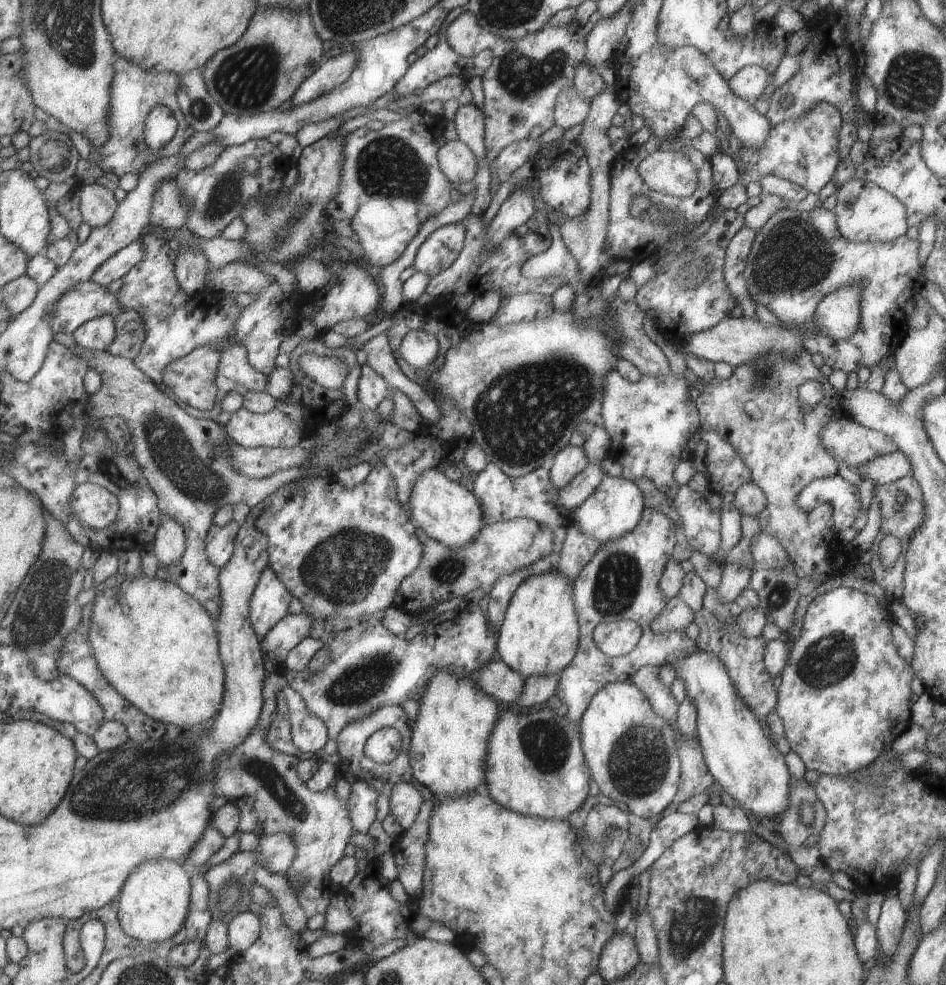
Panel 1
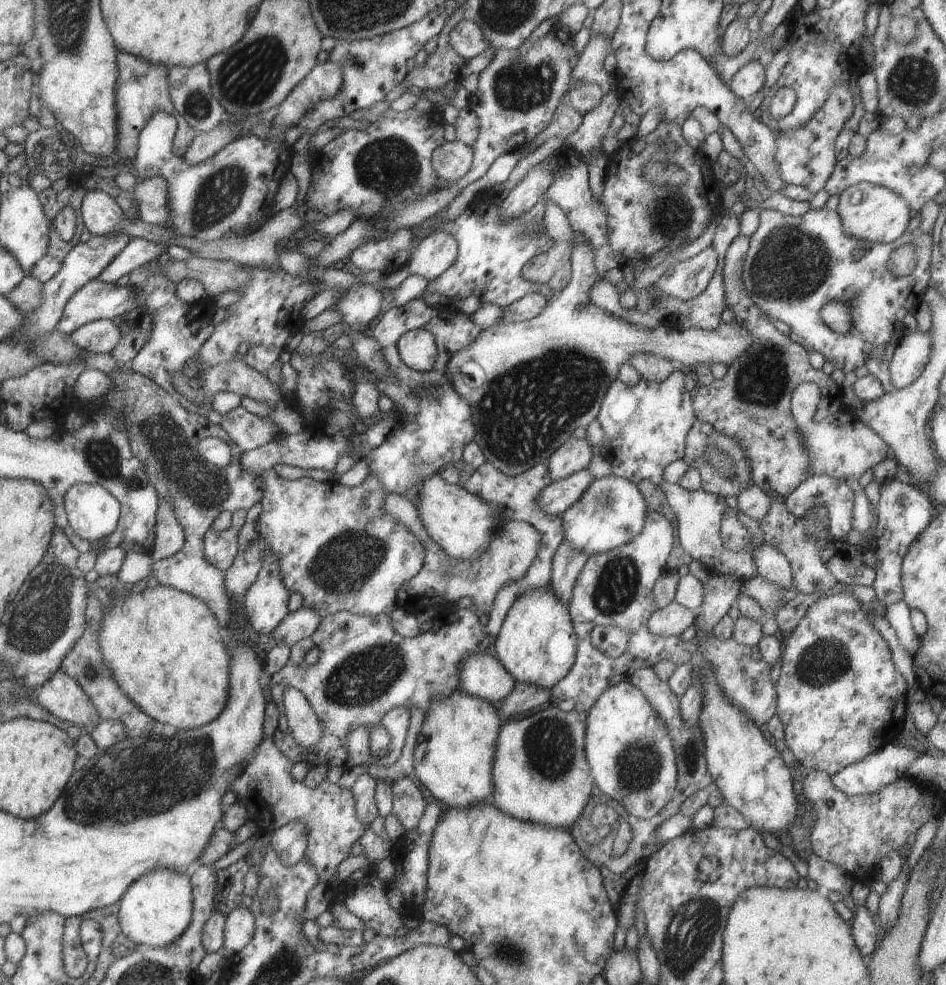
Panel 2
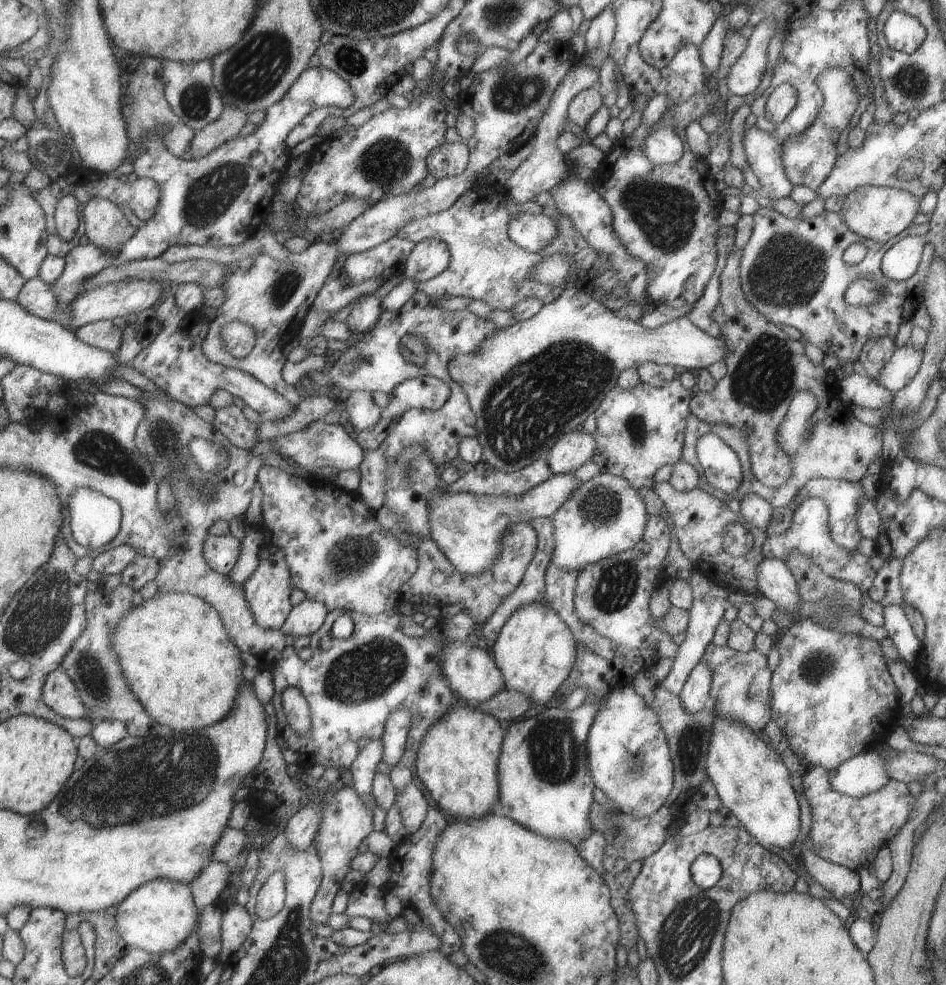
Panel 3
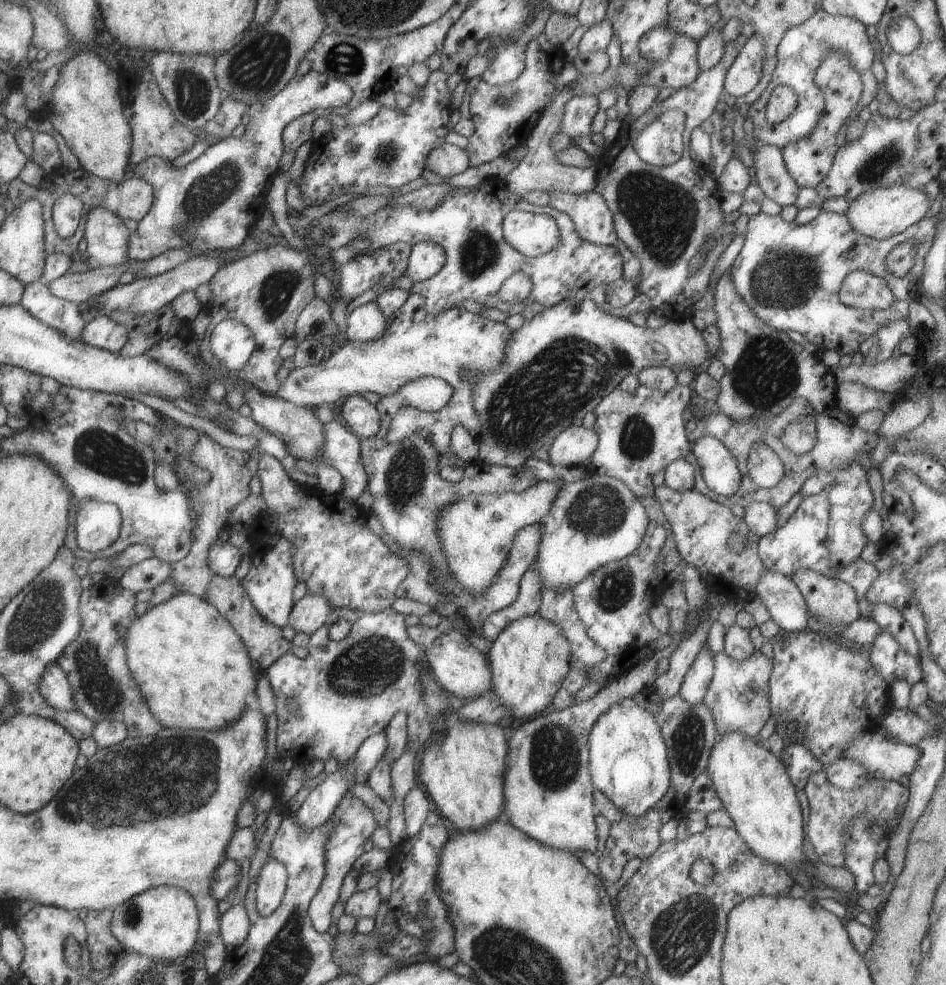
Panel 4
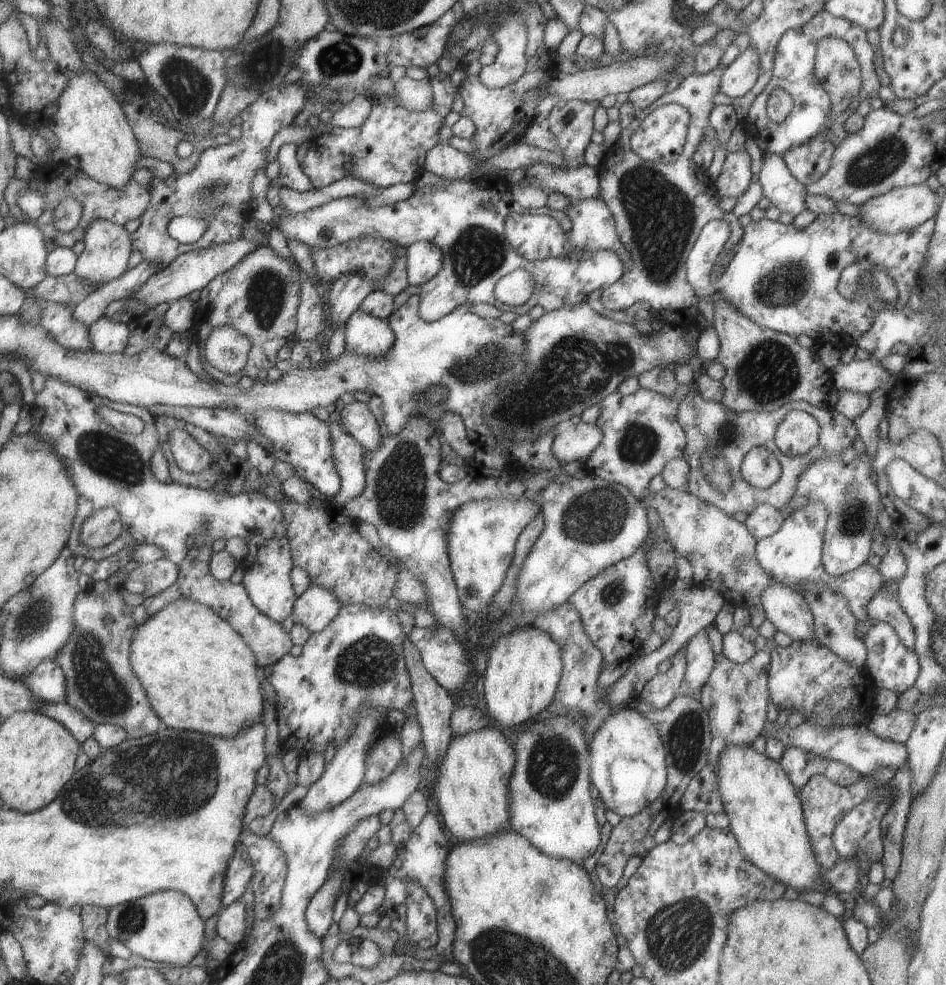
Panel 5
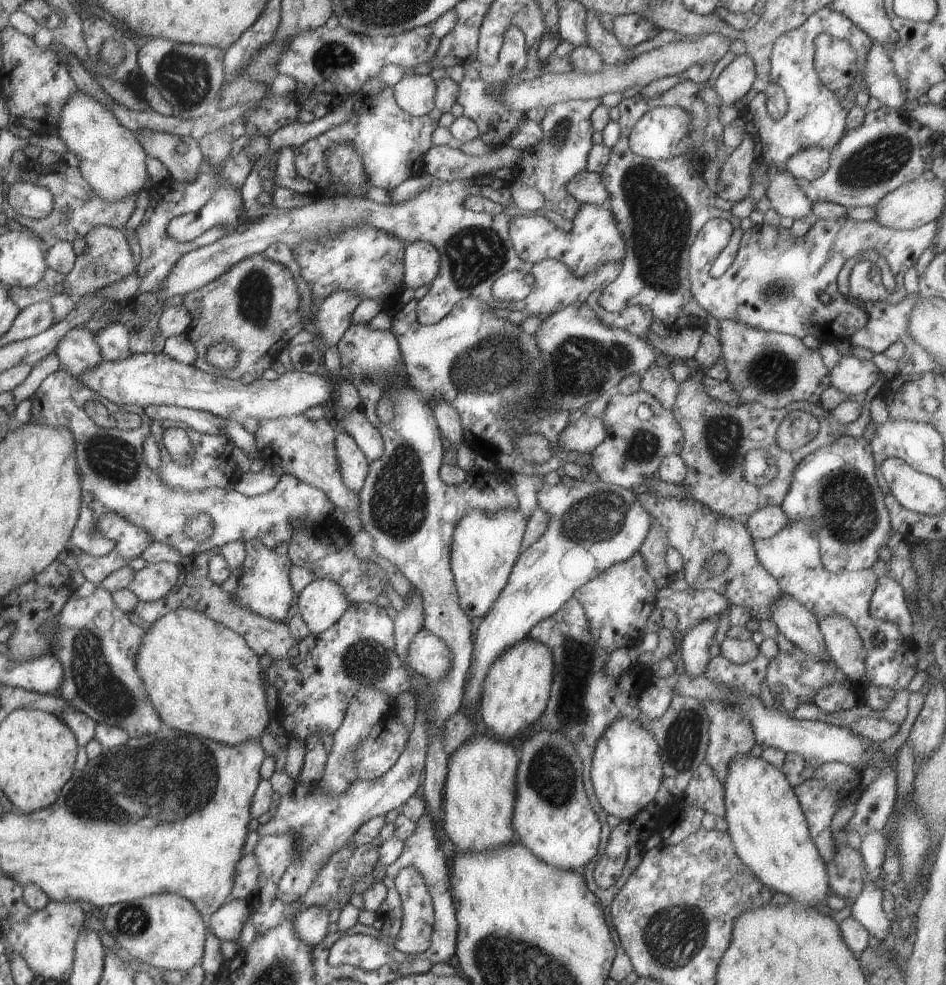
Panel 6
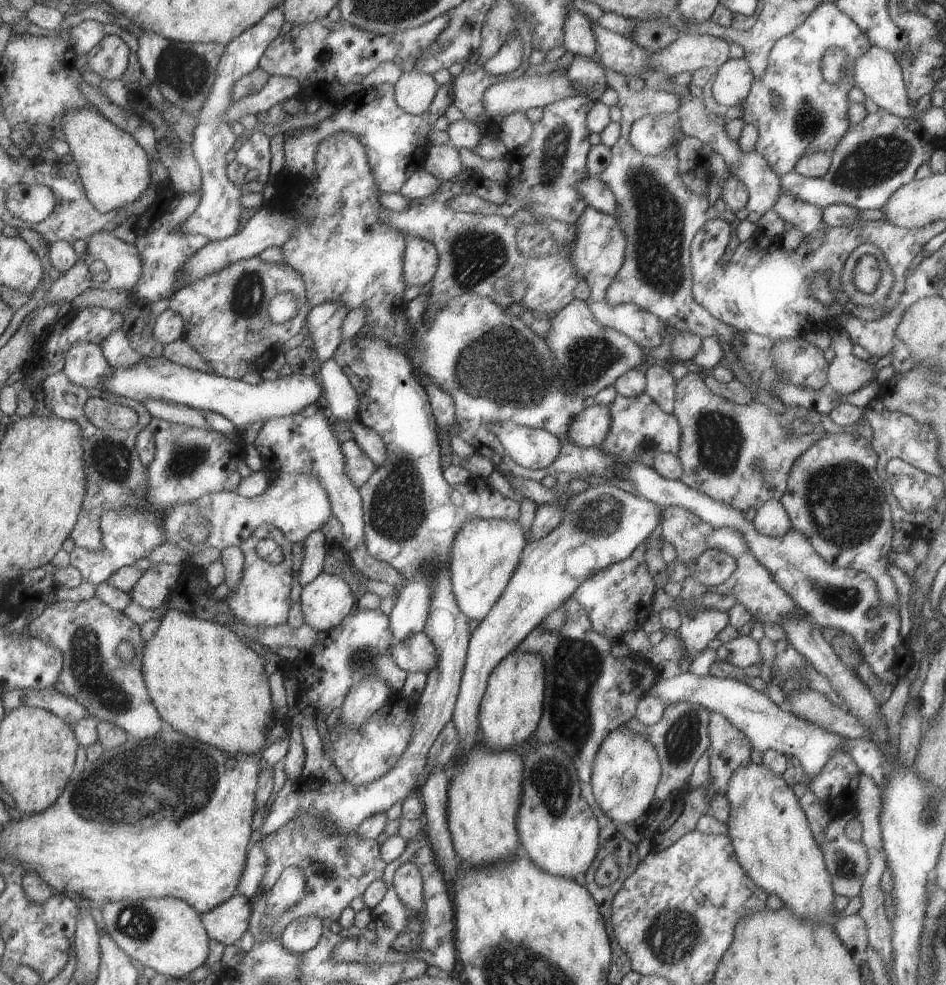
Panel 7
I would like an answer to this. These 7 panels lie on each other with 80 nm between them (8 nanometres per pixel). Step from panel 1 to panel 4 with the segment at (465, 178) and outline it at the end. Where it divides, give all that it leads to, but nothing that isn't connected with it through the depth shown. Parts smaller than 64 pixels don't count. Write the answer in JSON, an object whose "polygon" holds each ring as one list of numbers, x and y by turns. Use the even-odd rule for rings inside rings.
{"polygon":[[441,144,429,152,424,169,436,176,452,177,464,172,471,164,461,148,451,144]]}

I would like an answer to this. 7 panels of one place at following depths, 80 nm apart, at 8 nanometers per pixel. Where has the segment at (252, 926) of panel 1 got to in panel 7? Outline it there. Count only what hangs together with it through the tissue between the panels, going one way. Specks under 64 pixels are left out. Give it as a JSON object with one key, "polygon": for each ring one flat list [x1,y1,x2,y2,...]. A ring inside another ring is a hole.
{"polygon":[[234,894,226,902,199,914,199,920,209,940,226,946,237,943,248,930,250,915,249,900,241,894]]}

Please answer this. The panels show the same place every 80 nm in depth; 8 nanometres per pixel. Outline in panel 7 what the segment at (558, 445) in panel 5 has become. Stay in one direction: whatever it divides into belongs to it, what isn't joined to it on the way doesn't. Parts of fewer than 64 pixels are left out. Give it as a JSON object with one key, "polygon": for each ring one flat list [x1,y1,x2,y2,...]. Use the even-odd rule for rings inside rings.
{"polygon":[[593,403,574,415,567,439,577,446,599,447,609,432,609,406]]}

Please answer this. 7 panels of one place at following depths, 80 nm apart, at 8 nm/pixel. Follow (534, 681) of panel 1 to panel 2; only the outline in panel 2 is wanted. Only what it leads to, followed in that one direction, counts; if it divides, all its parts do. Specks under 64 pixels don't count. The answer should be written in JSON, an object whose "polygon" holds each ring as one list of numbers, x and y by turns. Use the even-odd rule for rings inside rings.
{"polygon":[[516,684,503,700,491,702,491,706,496,708,496,711,503,712,507,718,513,718,517,714,525,714,531,708,537,708,539,704,547,702,551,696,549,693,550,690,547,688,541,690,533,684]]}

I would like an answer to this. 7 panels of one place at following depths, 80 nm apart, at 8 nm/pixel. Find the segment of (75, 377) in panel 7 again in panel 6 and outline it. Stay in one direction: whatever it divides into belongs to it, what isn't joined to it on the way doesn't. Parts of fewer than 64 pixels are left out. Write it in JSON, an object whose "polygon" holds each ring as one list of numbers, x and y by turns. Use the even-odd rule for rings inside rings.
{"polygon":[[71,328,53,351,58,357,60,367,71,376,79,376,101,362,101,354,96,338,85,332,85,328]]}

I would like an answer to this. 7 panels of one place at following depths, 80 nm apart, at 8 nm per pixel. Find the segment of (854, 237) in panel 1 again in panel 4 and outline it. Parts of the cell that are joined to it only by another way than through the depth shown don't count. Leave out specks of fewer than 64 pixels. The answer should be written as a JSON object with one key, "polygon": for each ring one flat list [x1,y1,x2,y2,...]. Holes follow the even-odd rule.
{"polygon":[[905,185,867,191,849,202,845,212,849,225,855,232,876,240,890,238,923,219,929,210,929,201,923,190,914,190]]}

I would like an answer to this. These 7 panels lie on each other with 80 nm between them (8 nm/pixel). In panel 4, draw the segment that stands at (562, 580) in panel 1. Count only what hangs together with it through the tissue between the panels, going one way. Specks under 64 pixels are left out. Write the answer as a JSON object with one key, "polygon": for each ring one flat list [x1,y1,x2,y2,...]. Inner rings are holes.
{"polygon":[[536,614,521,616,513,622,509,622,499,632,492,643,486,646,487,664,491,672,491,692,497,696,497,702,505,712,509,712,510,718,527,718,536,712,542,711,547,704,557,697,563,678,569,672,569,644,561,636,561,630,547,620,541,620]]}

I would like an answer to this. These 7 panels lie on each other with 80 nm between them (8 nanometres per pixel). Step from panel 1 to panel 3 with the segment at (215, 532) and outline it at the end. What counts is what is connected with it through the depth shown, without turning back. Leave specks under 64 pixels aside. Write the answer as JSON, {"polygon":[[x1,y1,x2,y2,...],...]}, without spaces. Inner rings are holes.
{"polygon":[[230,533,227,536,208,535,203,542,202,556,213,572,226,576,237,563,240,550,240,542]]}

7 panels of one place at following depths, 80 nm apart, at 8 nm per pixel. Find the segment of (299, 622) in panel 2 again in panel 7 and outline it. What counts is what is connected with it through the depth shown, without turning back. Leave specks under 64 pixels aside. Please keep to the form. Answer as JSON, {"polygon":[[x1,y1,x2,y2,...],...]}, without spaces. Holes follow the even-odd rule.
{"polygon":[[321,572,302,587,300,602,304,624,321,633,339,626,354,608,356,599,341,576]]}

